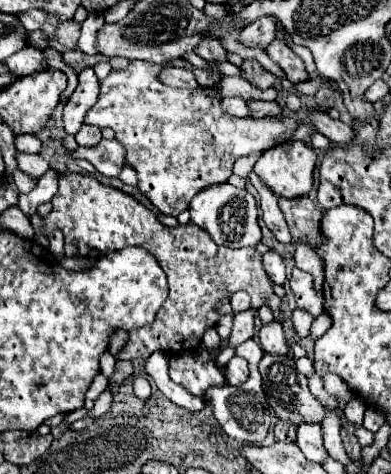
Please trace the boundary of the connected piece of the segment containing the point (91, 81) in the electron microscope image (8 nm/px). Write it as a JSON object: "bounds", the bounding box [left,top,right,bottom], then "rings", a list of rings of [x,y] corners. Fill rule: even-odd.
{"bounds":[64,67,100,135],"rings":[[[88,67],[78,75],[78,87],[76,91],[70,95],[70,99],[66,101],[64,107],[64,129],[70,135],[76,135],[86,111],[96,103],[100,93],[100,85],[98,79],[94,75],[94,71]]]}

